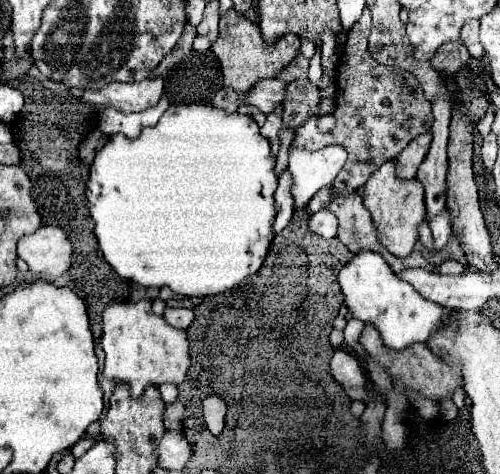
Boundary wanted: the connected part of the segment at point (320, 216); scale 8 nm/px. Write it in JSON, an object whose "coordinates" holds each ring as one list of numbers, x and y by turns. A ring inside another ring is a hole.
{"coordinates":[[320,209,318,213,310,215,310,231,316,233,318,237,324,237,324,239,332,239,336,237,336,217,328,211,328,209]]}

